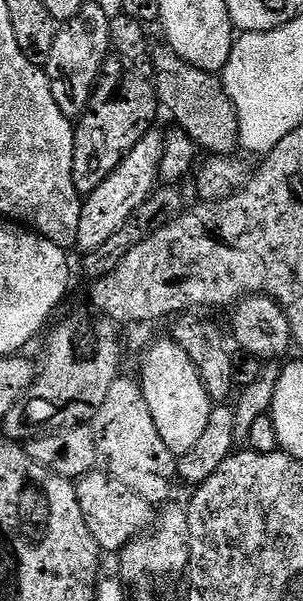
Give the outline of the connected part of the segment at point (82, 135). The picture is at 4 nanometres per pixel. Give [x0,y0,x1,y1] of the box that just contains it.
[75,59,161,194]

